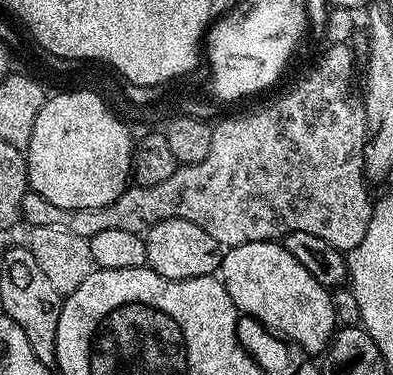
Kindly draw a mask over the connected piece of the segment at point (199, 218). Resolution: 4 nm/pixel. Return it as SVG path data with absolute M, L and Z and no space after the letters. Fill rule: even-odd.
M348 43L328 45L326 47L327 55L324 58L317 59L315 67L304 78L297 79L280 98L275 98L272 102L257 107L256 110L243 110L240 114L231 114L228 118L221 119L219 123L214 123L211 131L211 143L209 144L209 156L205 156L205 160L201 160L197 164L180 165L173 172L173 176L169 176L169 180L152 186L128 185L127 189L121 192L121 196L113 204L101 208L81 208L80 210L62 210L57 208L57 204L49 204L49 200L45 200L45 196L29 192L23 198L22 221L24 223L27 221L28 227L40 226L41 224L63 225L65 228L69 228L69 232L77 232L77 236L89 240L93 236L97 236L97 232L105 232L108 228L121 228L124 232L143 234L161 220L184 218L189 220L189 224L197 224L197 228L205 228L205 232L209 232L209 236L213 236L213 240L217 240L220 247L223 248L240 246L246 242L282 240L289 232L313 232L313 236L321 236L321 240L333 244L333 248L344 252L357 248L357 244L361 244L361 240L365 240L365 232L369 228L373 197L371 198L370 192L367 191L369 179L363 173L363 153L367 143L367 117L360 99L356 95L355 98L351 95L351 77L355 74L355 54L350 48L351 46Z

